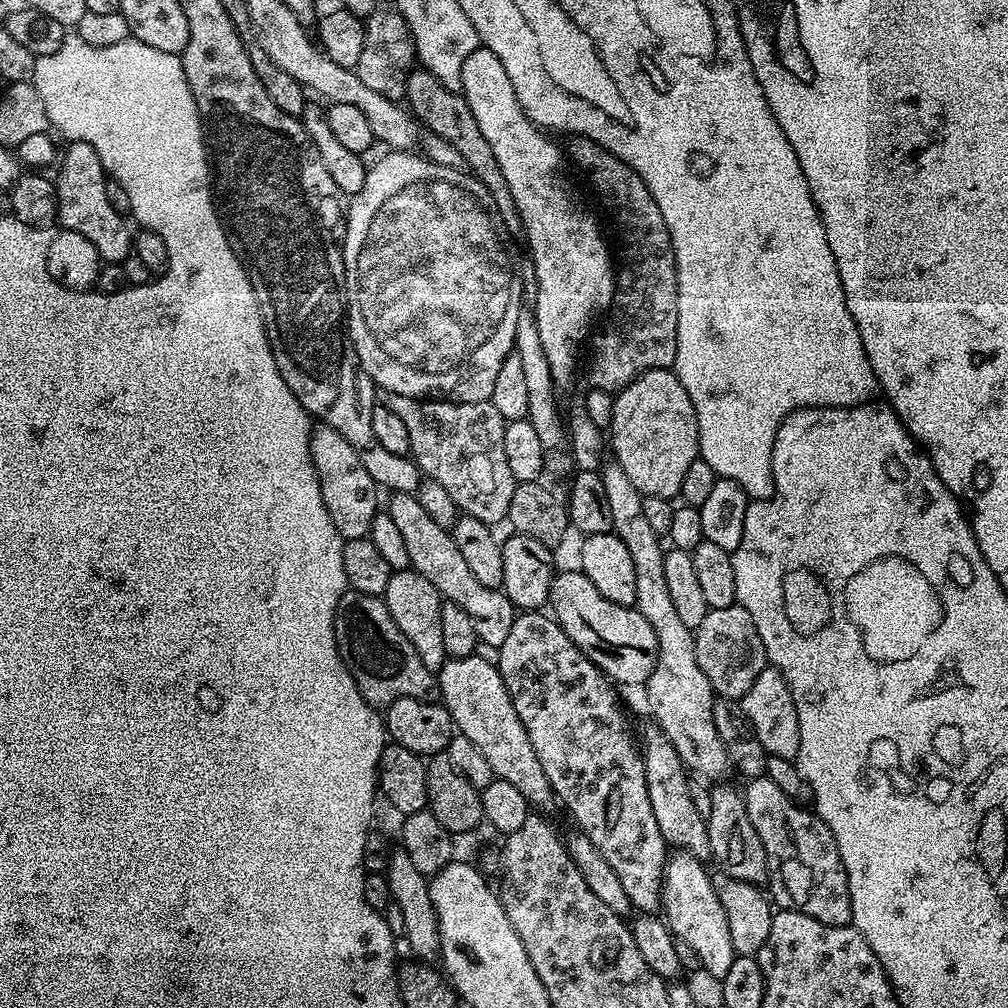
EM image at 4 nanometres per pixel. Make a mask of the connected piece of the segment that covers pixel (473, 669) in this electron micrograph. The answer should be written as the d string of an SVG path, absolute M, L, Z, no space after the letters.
M475 654L445 660L438 673L438 696L452 715L455 731L470 738L482 750L496 779L512 783L537 813L548 814L552 807L557 807L550 778L546 778L546 770L542 770L542 762L538 762L538 754L530 746L530 734L522 726L518 710L514 710L506 682L502 682L502 674L495 664Z

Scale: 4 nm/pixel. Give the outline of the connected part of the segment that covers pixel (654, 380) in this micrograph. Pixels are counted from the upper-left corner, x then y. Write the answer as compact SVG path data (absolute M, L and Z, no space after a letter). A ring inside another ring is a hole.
M655 368L644 372L615 393L610 435L610 448L612 444L612 452L616 455L613 456L615 463L620 464L622 470L626 470L626 478L634 482L641 497L657 496L667 500L679 497L682 477L686 475L686 470L690 470L690 462L694 462L700 455L700 439L694 402L690 402L690 394L686 394L675 371Z

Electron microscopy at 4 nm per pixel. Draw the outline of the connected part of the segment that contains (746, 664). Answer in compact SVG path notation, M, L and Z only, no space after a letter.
M740 604L709 608L706 618L702 618L702 626L695 628L694 635L698 666L702 666L702 674L706 674L717 697L740 701L750 686L754 686L758 674L769 667L766 646L762 646L762 638L758 638L758 626L754 626L754 618Z

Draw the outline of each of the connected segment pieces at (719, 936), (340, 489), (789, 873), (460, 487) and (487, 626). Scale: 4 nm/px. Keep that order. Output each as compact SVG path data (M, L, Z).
M677 851L669 855L664 868L664 899L662 916L668 928L677 940L687 942L698 954L700 968L713 976L718 982L730 970L730 962L737 956L734 942L730 942L730 925L726 922L726 910L714 894L712 876L704 869L701 861L691 857L687 852Z
M313 427L312 461L322 490L322 502L326 502L326 514L330 514L334 530L338 530L344 541L365 539L378 511L378 489L366 466L362 466L362 458L358 458L354 446L350 446L350 442L346 442L338 430Z
M767 774L753 776L745 784L748 785L743 785L742 791L746 802L746 814L750 818L750 826L758 830L758 838L762 838L762 846L768 855L770 892L772 888L771 895L775 903L781 909L801 912L823 924L851 925L850 886L846 878L846 870L842 866L842 858L838 854L838 846L834 842L834 834L830 834L826 822L822 822L815 811L786 798L786 794L782 794L782 789L774 786L774 782L770 782Z
M381 391L378 403L394 410L398 418L406 426L406 434L410 434L411 459L420 467L427 479L438 482L438 486L446 489L446 494L454 498L457 509L465 516L473 516L490 526L507 521L510 510L510 498L514 495L516 479L510 474L510 465L506 463L506 450L502 450L502 434L505 420L498 410L494 410L491 400L482 402L462 402L441 400L439 398L417 398L403 396L393 392Z
M393 492L387 498L386 511L390 518L394 518L399 532L402 533L402 542L410 554L411 571L422 574L422 578L429 580L434 590L438 590L447 603L462 606L462 610L470 614L470 622L474 622L479 643L500 648L502 642L506 642L506 634L510 634L510 626L516 621L516 605L508 601L501 589L482 586L482 582L478 582L478 578L470 574L458 546L454 546L451 531L438 526L438 522L434 522L434 518L426 514L413 493Z

